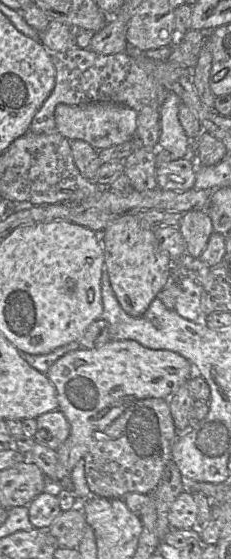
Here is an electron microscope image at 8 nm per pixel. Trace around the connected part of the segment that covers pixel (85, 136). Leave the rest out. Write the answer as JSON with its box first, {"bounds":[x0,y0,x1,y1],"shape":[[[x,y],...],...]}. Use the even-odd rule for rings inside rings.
{"bounds":[54,103,138,150],"shape":[[[59,103],[54,116],[56,130],[68,140],[83,140],[96,150],[110,148],[131,140],[136,135],[138,112],[117,103],[85,103],[67,105]]]}

